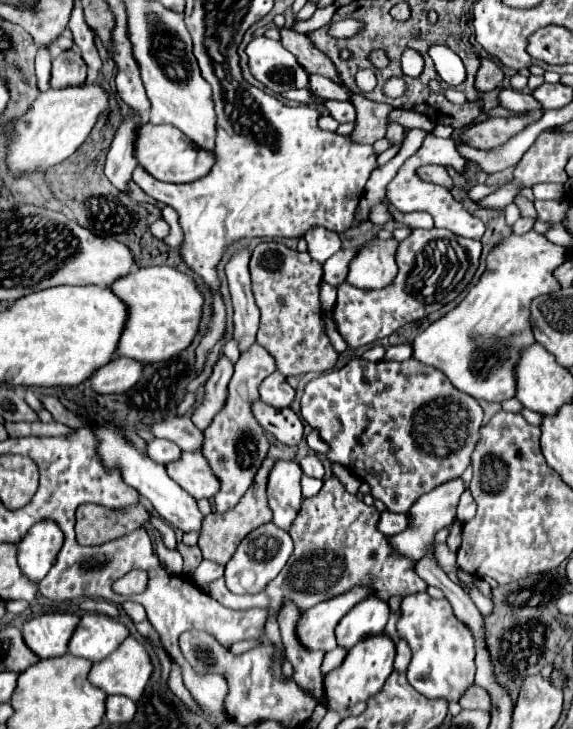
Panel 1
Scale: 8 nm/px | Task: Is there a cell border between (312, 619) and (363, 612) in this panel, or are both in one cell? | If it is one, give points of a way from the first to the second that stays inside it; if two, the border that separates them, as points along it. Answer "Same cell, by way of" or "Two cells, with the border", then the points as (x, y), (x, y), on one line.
Two cells, with the border (338, 645), (335, 630), (341, 618), (349, 610), (352, 610), (353, 606), (356, 606), (361, 600), (364, 600), (371, 594)

